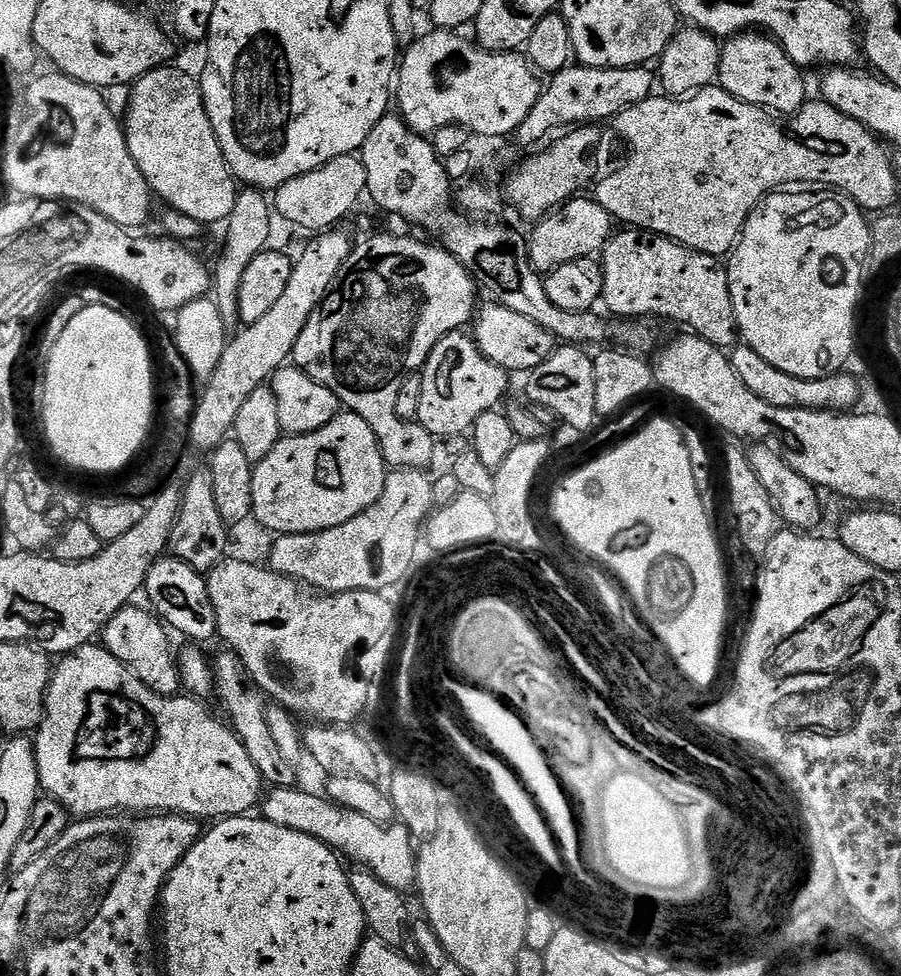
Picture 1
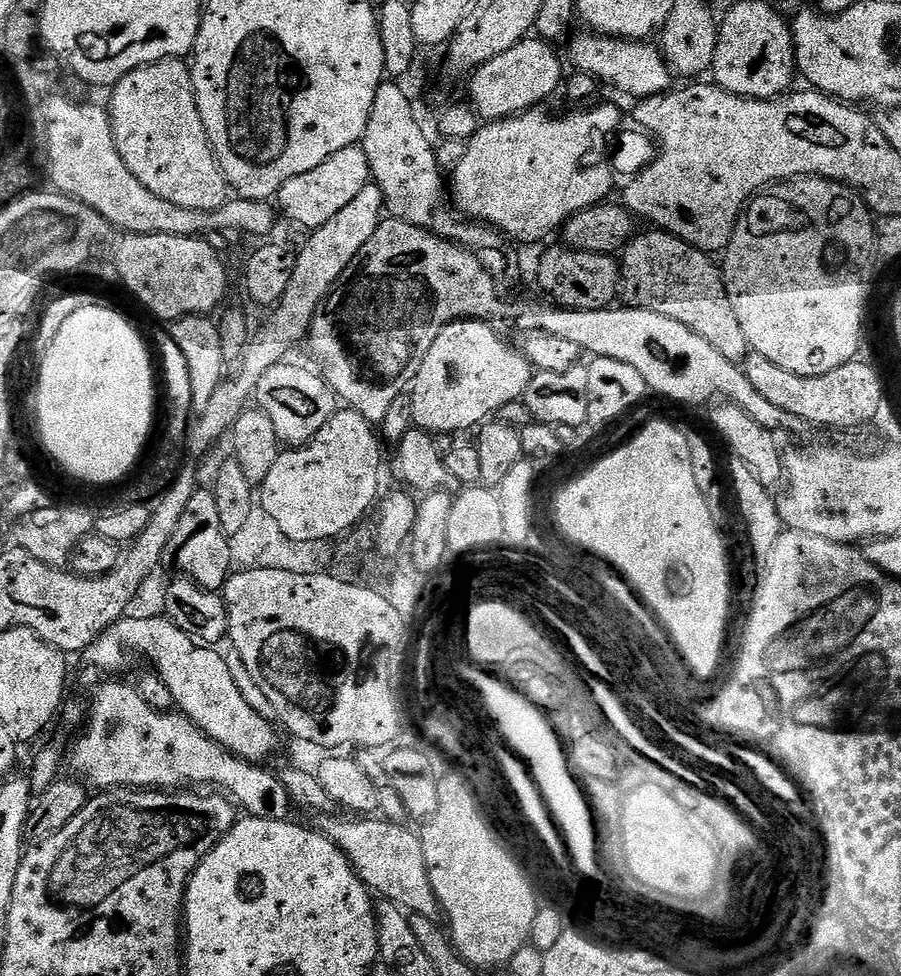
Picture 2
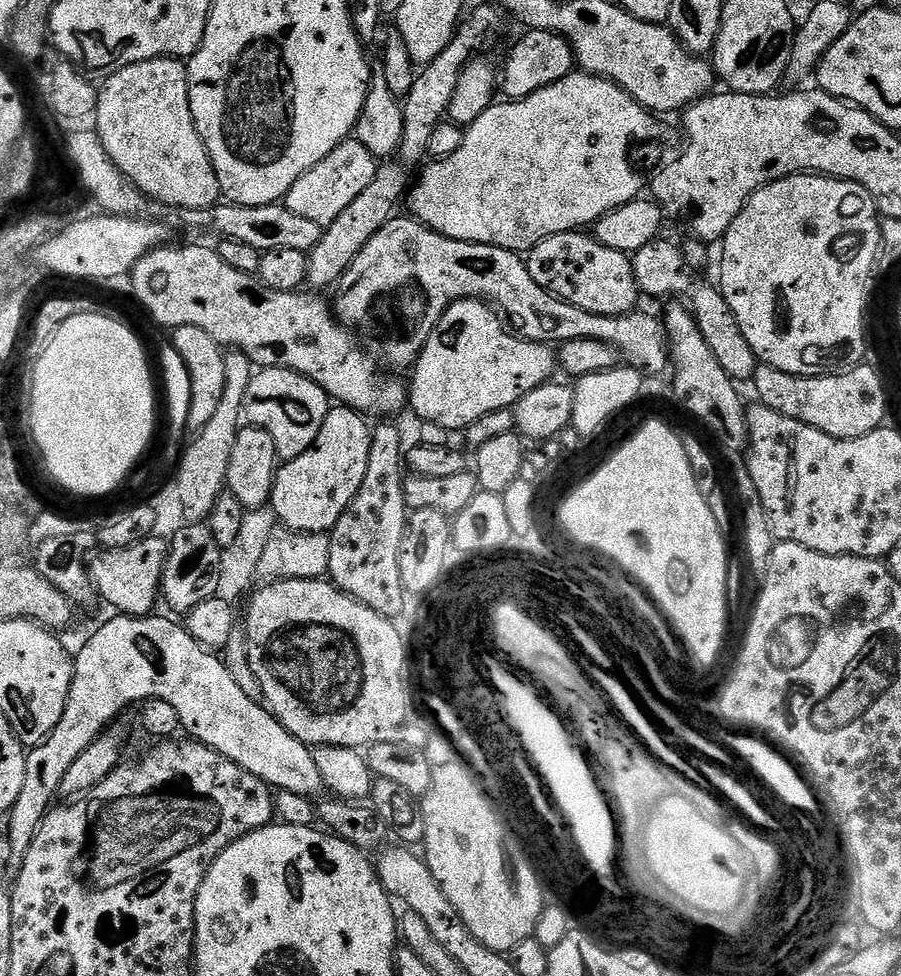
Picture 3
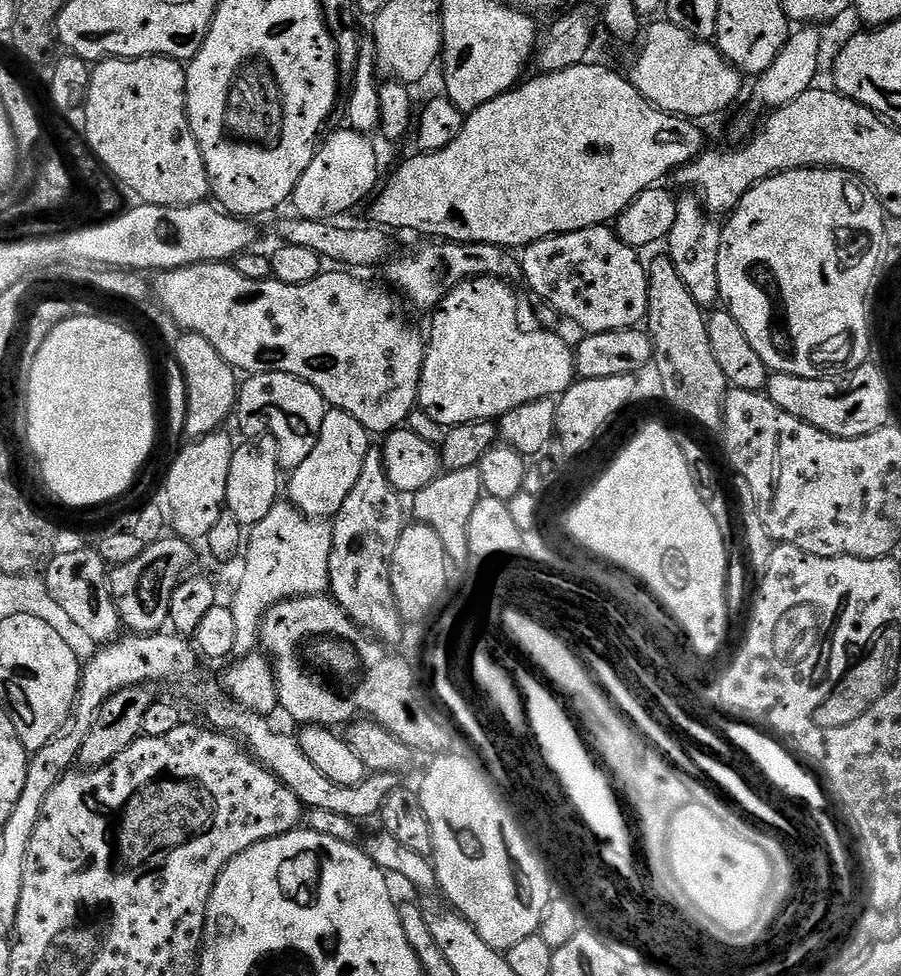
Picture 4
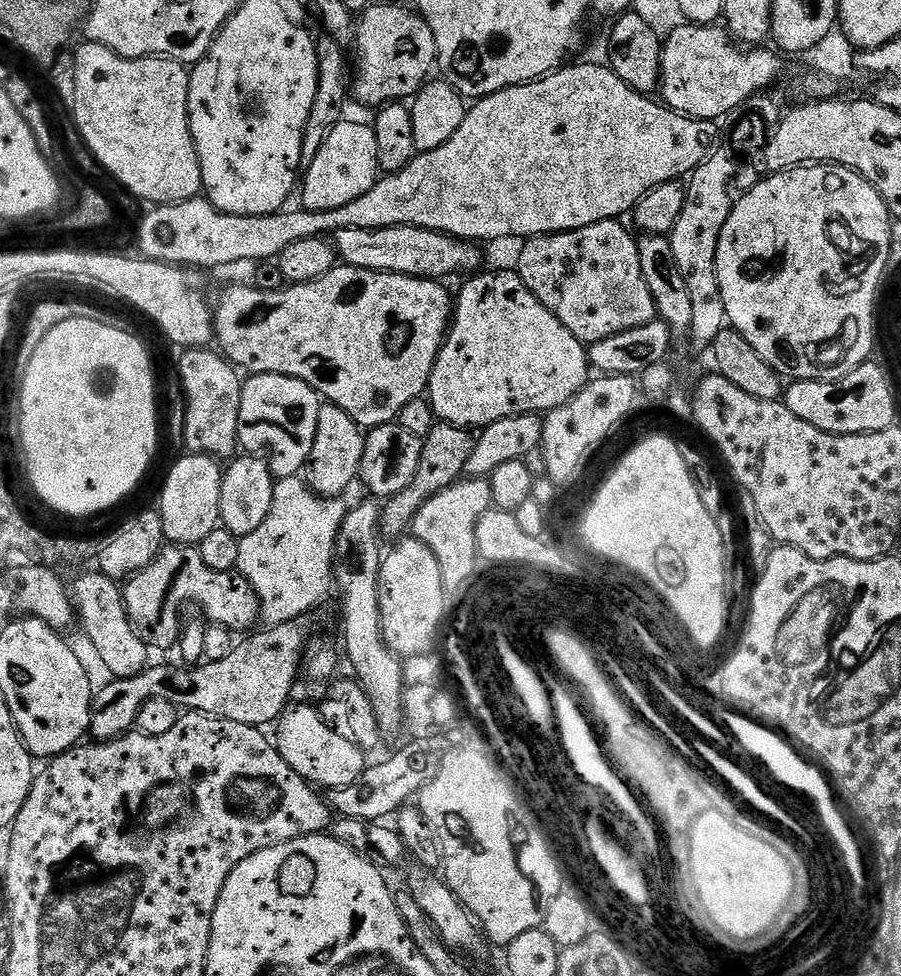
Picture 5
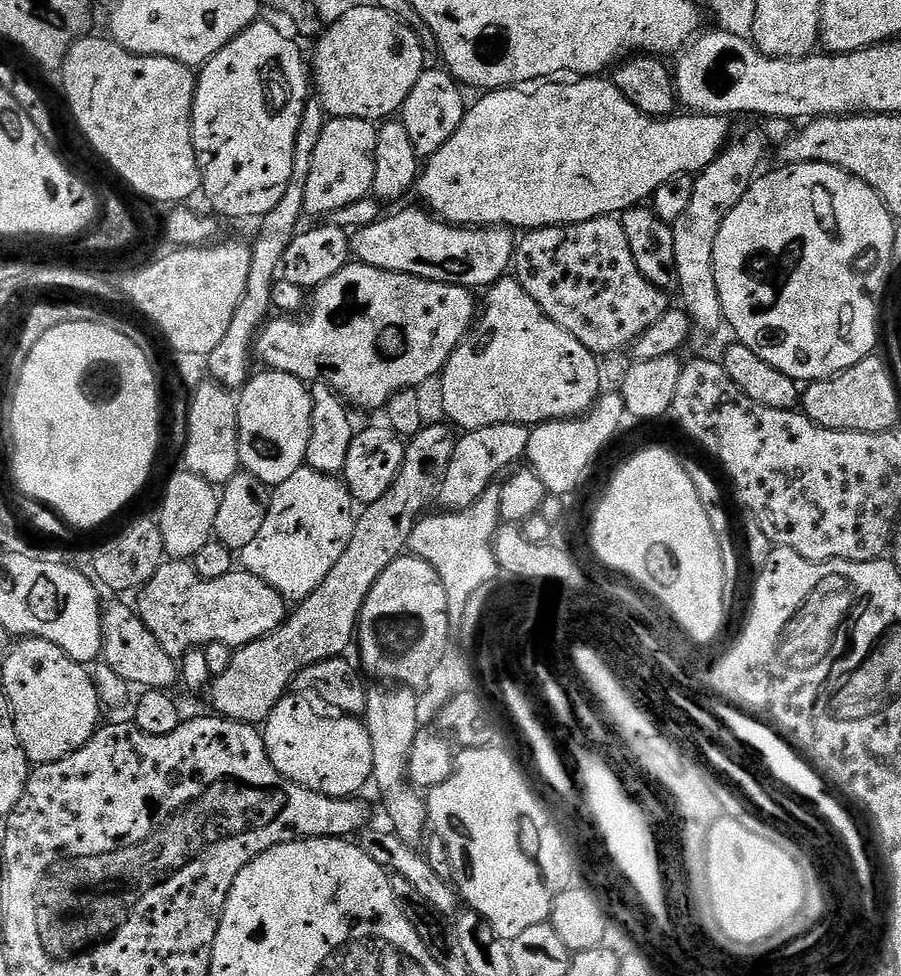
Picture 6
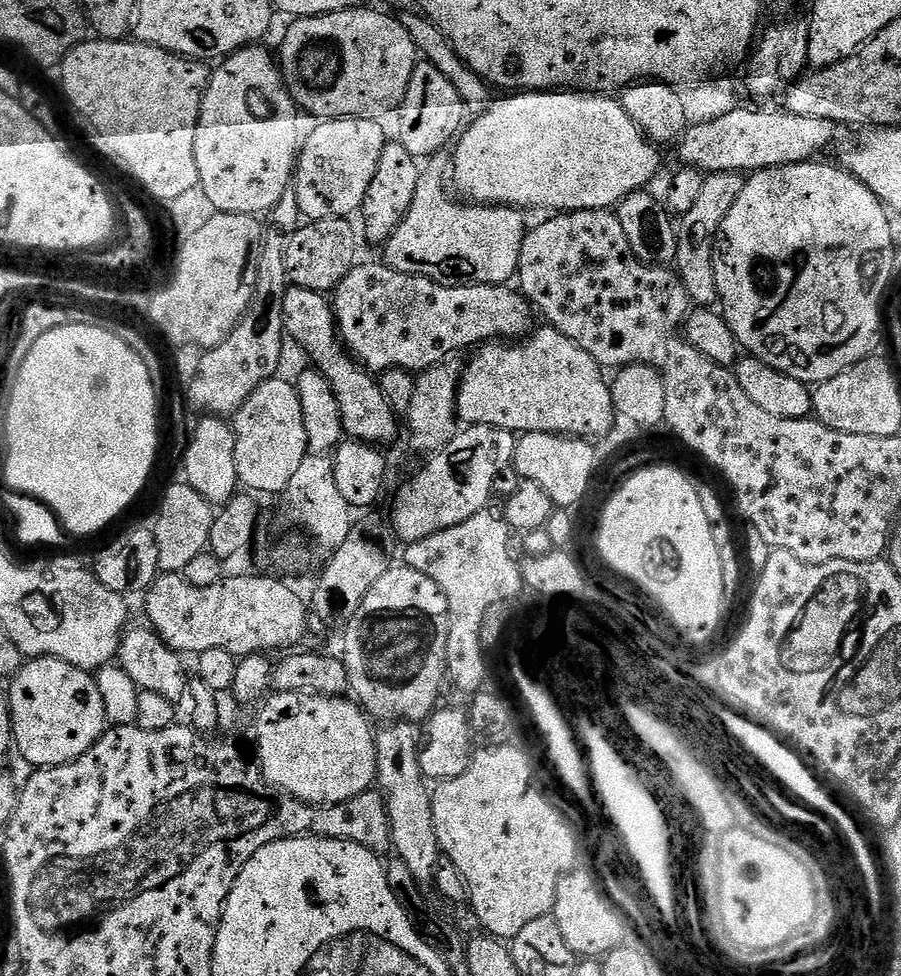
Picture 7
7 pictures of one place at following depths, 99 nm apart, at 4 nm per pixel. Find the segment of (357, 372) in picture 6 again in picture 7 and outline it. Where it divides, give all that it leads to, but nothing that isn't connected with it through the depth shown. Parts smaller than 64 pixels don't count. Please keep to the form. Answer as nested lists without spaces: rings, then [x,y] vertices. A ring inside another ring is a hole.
[[[357,263],[350,274],[342,278],[334,293],[339,337],[348,352],[372,374],[381,374],[391,368],[419,374],[443,365],[451,352],[460,352],[468,347],[471,349],[481,342],[519,342],[534,331],[533,305],[515,287],[503,284],[459,284],[457,288],[451,288],[430,278],[402,274],[388,267],[387,263],[379,263]]]

